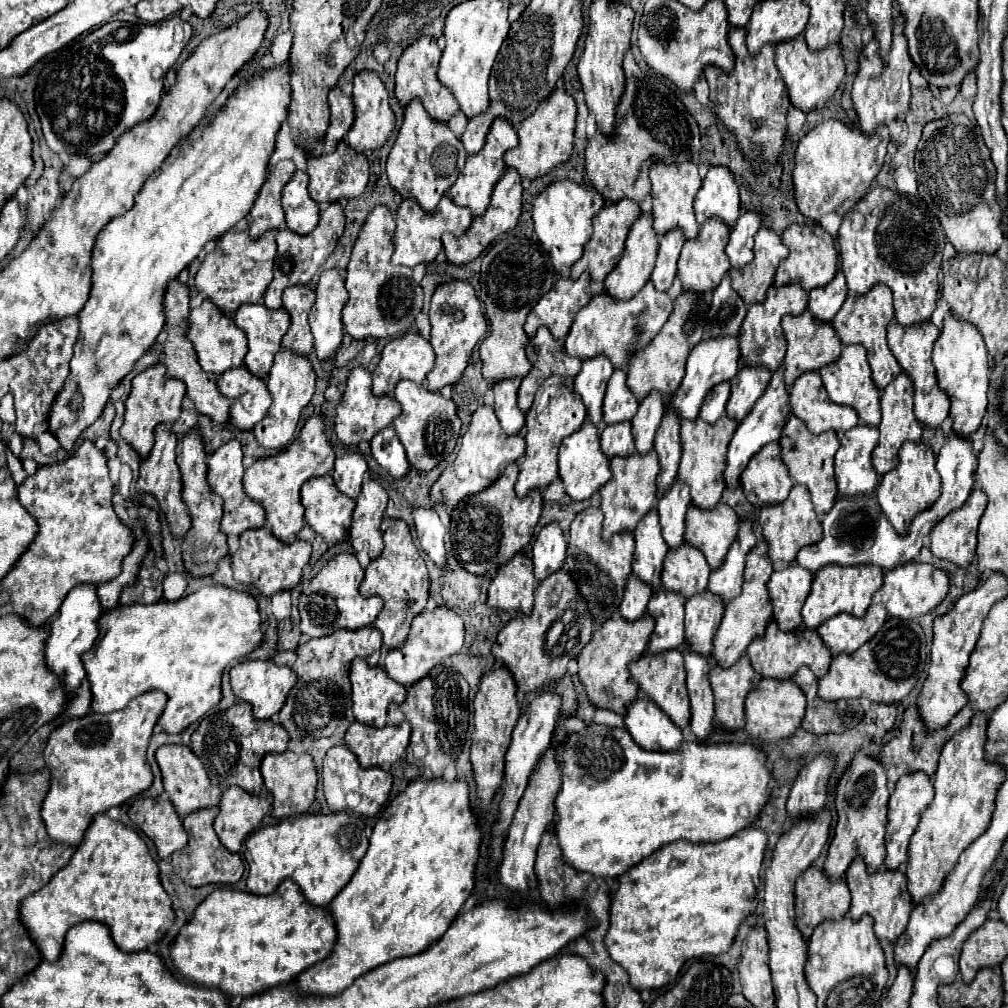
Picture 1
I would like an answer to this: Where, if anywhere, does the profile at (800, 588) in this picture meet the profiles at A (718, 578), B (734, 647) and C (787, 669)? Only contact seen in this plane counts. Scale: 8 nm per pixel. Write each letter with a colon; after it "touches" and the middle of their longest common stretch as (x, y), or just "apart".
A: apart
B: touches (770, 596)
C: touches (783, 628)

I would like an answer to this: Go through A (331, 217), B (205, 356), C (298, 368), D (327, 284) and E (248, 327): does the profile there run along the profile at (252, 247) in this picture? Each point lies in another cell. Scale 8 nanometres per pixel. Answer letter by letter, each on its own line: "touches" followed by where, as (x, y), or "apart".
A: touches (273, 267)
B: touches (217, 307)
C: apart
D: apart
E: touches (247, 303)

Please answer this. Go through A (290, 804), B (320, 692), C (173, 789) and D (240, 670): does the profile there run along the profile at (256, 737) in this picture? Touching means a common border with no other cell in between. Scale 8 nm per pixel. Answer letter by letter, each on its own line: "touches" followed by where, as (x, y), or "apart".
A: touches (260, 764)
B: touches (283, 727)
C: touches (204, 769)
D: touches (252, 711)

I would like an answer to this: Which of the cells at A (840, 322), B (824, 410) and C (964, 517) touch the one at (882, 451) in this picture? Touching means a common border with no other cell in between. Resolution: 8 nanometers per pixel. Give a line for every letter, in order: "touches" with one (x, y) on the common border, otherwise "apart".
A: touches (891, 381)
B: apart
C: apart

